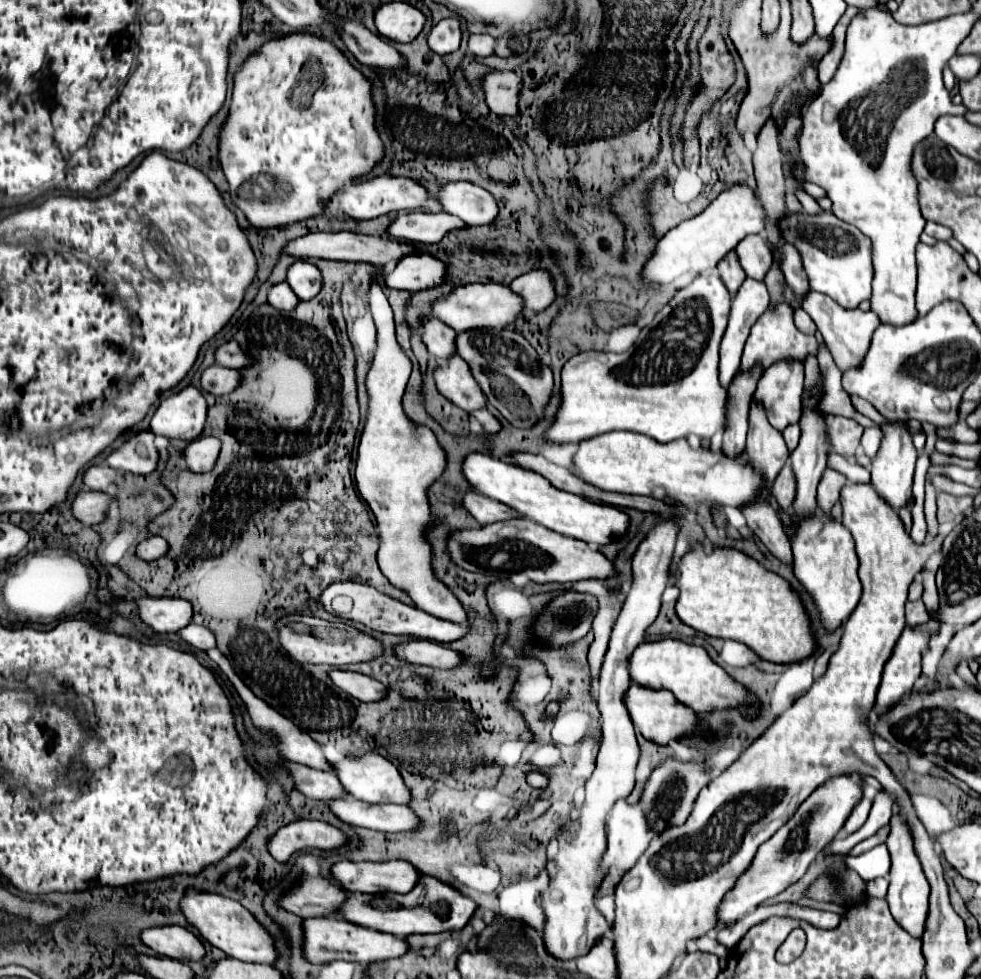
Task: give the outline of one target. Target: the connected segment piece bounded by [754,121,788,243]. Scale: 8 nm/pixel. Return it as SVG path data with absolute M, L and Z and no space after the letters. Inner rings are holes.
M772 121L764 125L758 135L758 147L754 153L754 171L758 181L758 193L764 199L764 209L768 213L768 241L782 243L778 231L778 219L786 211L784 207L784 193L786 193L786 179L782 175L782 153L778 147L778 131Z

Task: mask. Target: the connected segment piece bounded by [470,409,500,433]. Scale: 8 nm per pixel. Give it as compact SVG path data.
M480 409L480 411L472 411L470 415L474 415L482 423L484 431L488 431L488 433L498 433L500 431L500 423L498 423L498 419L490 411Z

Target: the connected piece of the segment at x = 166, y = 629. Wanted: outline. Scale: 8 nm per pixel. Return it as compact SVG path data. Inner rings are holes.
M142 597L134 605L154 633L176 633L192 619L192 605L178 597Z

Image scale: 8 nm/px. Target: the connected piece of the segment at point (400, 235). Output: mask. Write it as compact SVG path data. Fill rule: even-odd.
M400 213L394 223L386 229L388 239L410 241L410 243L438 243L448 231L466 227L460 219L448 213Z

